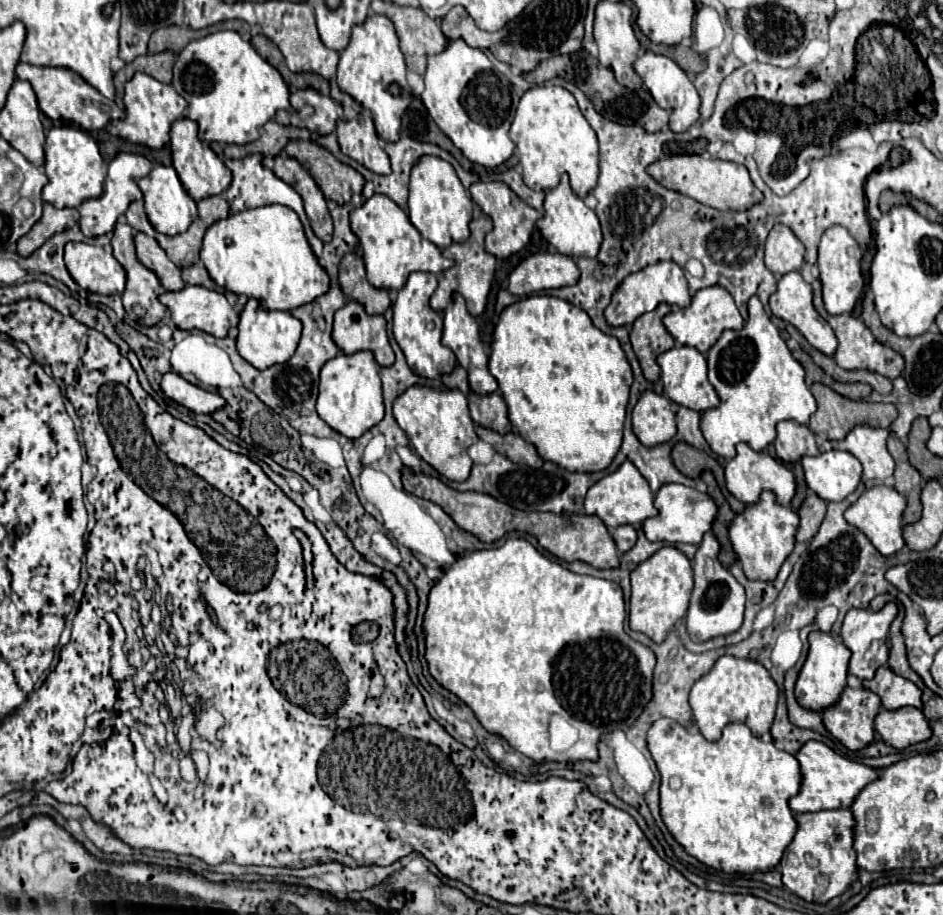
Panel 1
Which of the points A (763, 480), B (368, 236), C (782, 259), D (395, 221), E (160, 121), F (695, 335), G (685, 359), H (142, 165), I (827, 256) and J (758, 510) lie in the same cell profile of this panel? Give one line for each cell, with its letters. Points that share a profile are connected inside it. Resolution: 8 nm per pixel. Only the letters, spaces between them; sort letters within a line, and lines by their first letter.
A
B D
C
E
F
G
H
I
J

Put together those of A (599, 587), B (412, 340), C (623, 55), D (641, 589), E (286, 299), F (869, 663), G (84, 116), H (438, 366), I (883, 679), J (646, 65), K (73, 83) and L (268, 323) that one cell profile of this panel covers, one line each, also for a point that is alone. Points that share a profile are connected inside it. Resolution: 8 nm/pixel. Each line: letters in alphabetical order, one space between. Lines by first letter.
A
B H
C
D
E
F
G K
I
J
L

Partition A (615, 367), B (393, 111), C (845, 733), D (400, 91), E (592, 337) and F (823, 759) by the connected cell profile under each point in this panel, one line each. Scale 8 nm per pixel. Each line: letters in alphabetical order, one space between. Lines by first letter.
A E
B D
C
F

